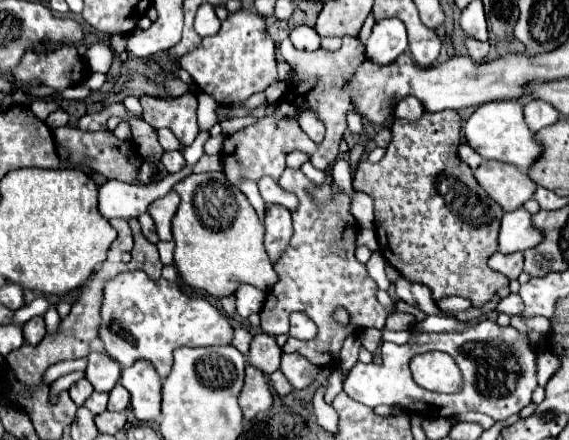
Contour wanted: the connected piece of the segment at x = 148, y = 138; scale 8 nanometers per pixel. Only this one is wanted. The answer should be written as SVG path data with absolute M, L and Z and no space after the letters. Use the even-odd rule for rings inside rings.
M127 119L133 131L133 143L145 161L159 163L163 155L163 147L157 141L157 131L151 129L143 119Z

